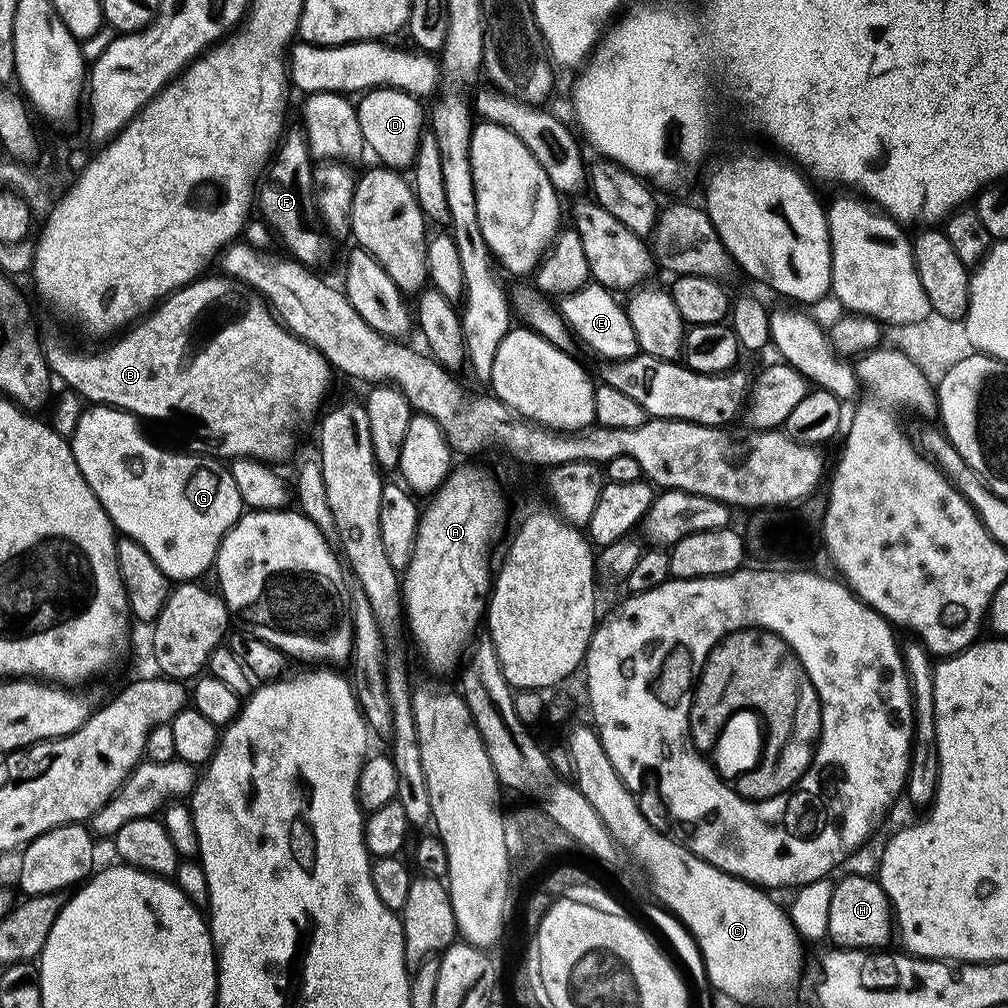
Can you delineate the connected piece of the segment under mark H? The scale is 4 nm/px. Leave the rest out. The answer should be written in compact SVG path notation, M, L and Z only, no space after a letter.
M848 876L839 881L834 890L834 903L830 905L831 943L840 950L884 950L894 940L894 917L892 903L882 890L879 879L868 876Z

